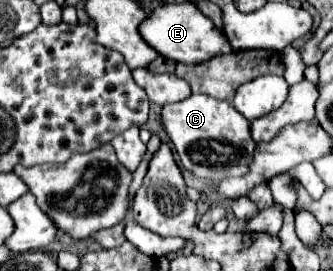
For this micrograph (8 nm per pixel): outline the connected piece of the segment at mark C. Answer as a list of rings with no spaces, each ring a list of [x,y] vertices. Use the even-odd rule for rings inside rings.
[[[190,95],[184,101],[168,103],[162,107],[160,123],[170,137],[170,143],[180,155],[182,165],[196,177],[204,179],[224,179],[224,175],[244,175],[248,171],[248,157],[254,151],[254,141],[248,135],[248,119],[240,115],[232,103],[220,101],[208,95]],[[198,141],[218,141],[218,143],[198,143]]]

